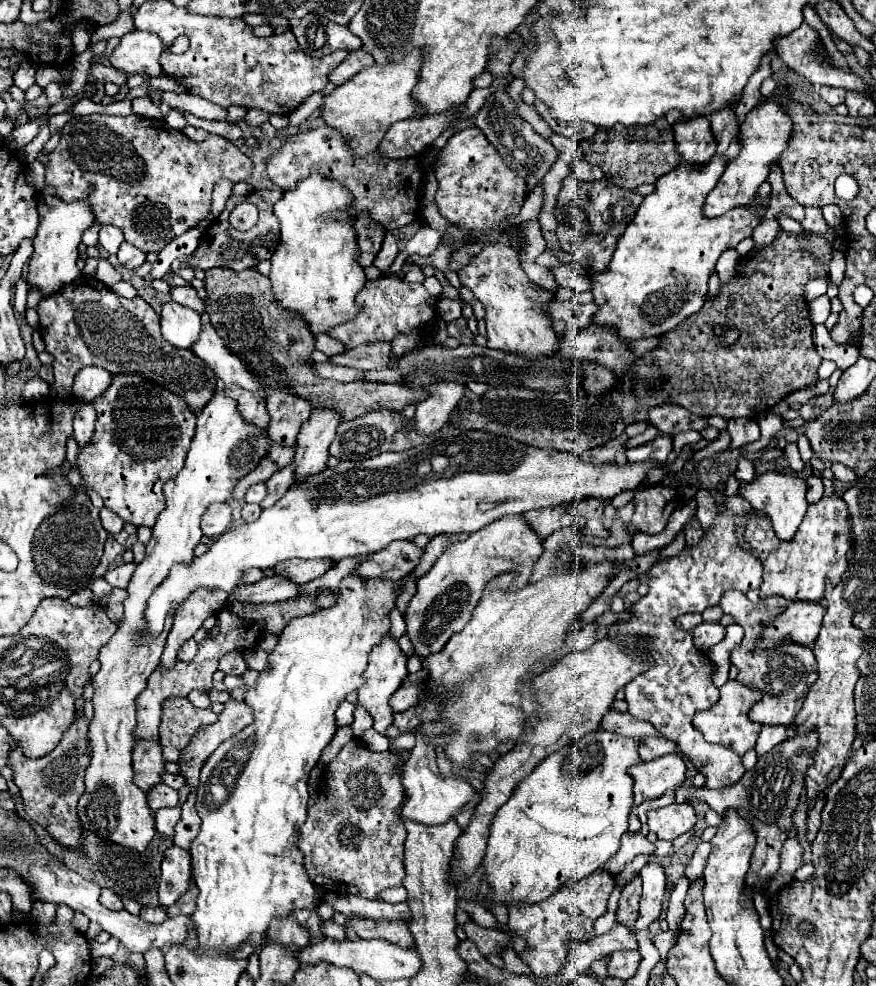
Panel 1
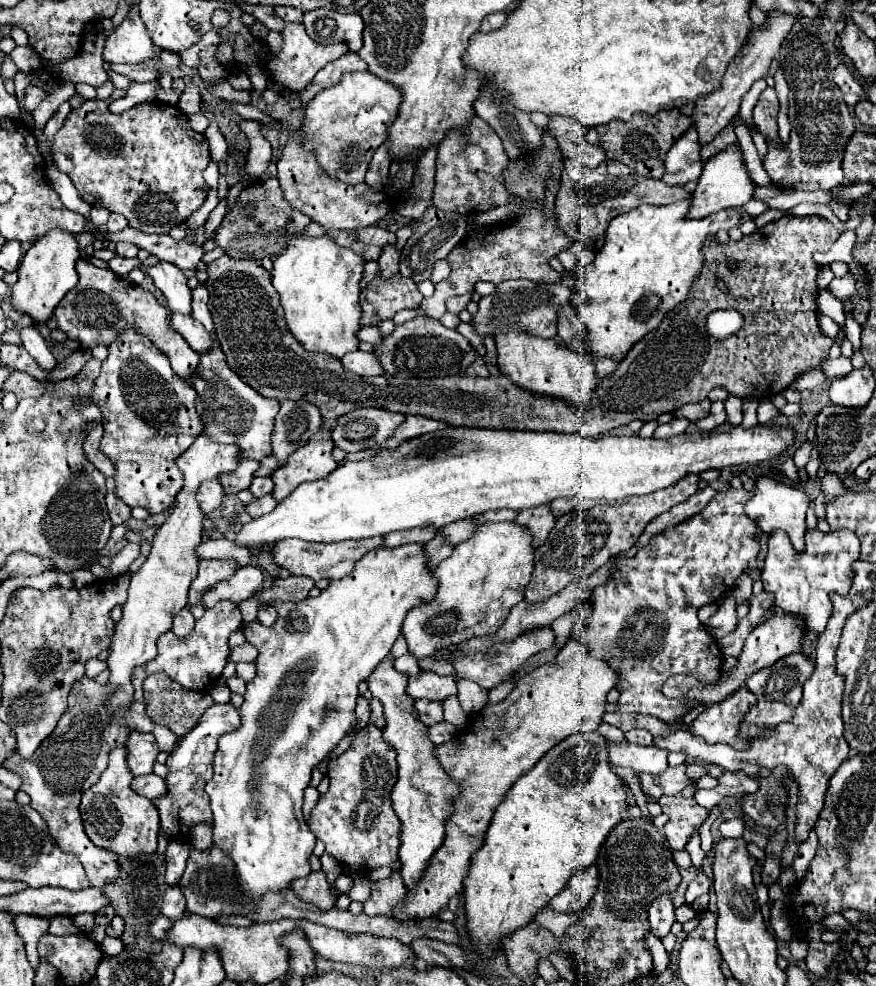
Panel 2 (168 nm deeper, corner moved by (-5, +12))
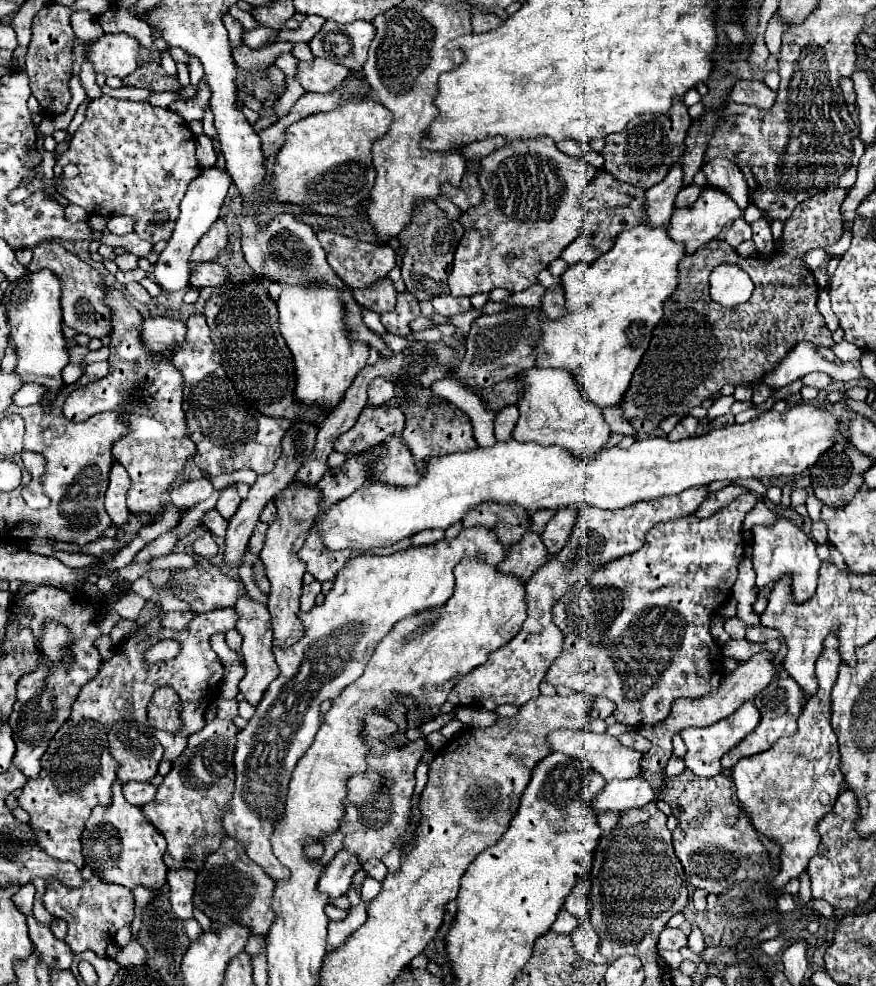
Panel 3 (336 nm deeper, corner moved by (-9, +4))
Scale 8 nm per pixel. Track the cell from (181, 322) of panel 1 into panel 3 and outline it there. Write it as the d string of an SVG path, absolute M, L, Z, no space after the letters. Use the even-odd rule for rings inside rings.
M206 168L202 170L202 176L198 176L190 188L186 190L182 202L180 202L180 216L176 220L176 228L174 234L168 240L168 246L162 250L162 254L158 256L156 264L154 264L154 276L156 276L156 284L166 290L166 292L184 292L188 290L188 276L190 276L190 254L196 246L196 242L208 232L208 228L218 220L220 216L220 208L224 204L224 198L228 194L228 188L232 184L232 178L228 176L228 172L218 170L218 168Z

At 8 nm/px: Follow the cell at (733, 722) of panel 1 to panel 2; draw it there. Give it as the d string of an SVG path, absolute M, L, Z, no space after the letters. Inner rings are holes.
M740 688L734 696L702 710L688 726L690 732L702 736L708 744L724 742L732 748L746 748L750 742L738 738L740 722L756 702L756 696L748 688Z

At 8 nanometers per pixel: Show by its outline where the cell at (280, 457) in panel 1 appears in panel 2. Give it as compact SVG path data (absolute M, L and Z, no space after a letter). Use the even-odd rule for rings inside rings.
M268 456L266 460L262 460L260 462L260 466L258 466L258 472L254 474L254 476L270 476L278 466L278 460L274 460L274 456Z

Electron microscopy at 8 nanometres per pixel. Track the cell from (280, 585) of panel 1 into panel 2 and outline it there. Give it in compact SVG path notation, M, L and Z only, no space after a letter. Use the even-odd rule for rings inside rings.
M242 566L234 572L230 580L218 582L214 588L206 590L202 596L202 606L212 608L220 600L230 600L234 604L240 604L242 600L248 600L262 584L264 574L256 566Z

